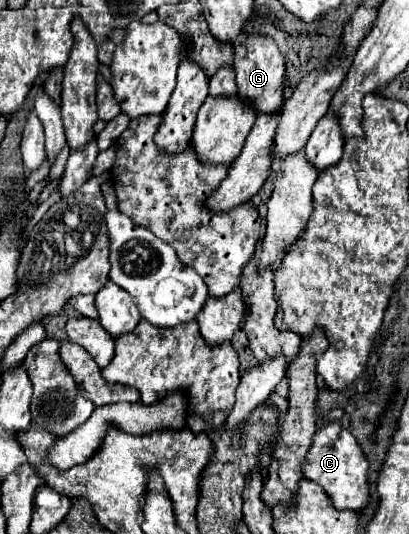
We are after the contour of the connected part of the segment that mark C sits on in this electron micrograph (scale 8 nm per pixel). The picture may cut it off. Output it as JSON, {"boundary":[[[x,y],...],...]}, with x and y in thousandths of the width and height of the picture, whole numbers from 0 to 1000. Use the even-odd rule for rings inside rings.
{"boundary":[[[800,792],[765,815],[765,833],[751,848],[746,893],[780,904],[795,916],[814,949],[858,957],[883,957],[888,949],[897,949],[907,938],[897,886],[902,886],[902,863],[888,852],[888,841],[868,826],[868,818],[829,792]]]}

